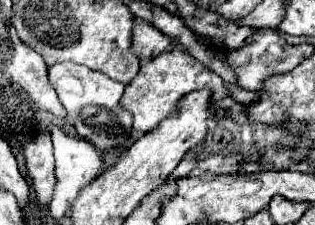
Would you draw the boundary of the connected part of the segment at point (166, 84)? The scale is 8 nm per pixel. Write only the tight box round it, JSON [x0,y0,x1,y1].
[121,40,227,136]

